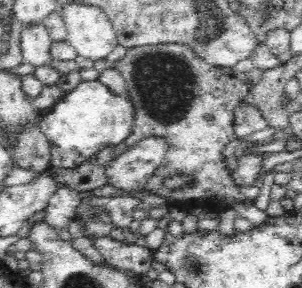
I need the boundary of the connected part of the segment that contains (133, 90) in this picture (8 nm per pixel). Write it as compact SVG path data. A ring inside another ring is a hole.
M178 44L132 48L113 65L123 74L127 94L136 105L137 122L133 136L119 146L103 148L79 166L63 169L60 180L78 193L111 185L112 180L108 177L111 163L131 148L137 148L143 140L159 139L166 143L166 154L153 176L135 191L161 196L167 206L186 212L216 202L220 202L217 206L223 210L255 203L255 198L250 198L238 179L233 178L233 171L227 170L227 160L223 160L225 146L237 140L237 112L247 104L250 92L247 84L233 74L225 74L221 68L207 64L193 51Z

